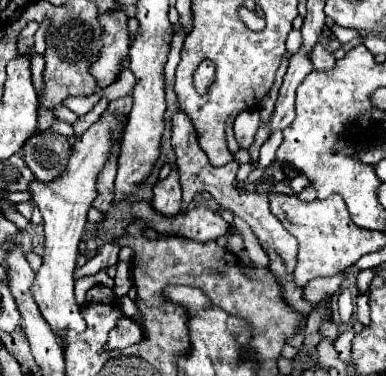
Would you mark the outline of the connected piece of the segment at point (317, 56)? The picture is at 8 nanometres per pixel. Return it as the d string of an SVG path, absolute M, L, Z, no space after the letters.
M317 42L317 46L309 52L309 58L311 58L311 64L315 66L315 70L331 70L331 66L335 66L337 58L333 52L329 52L323 44Z

